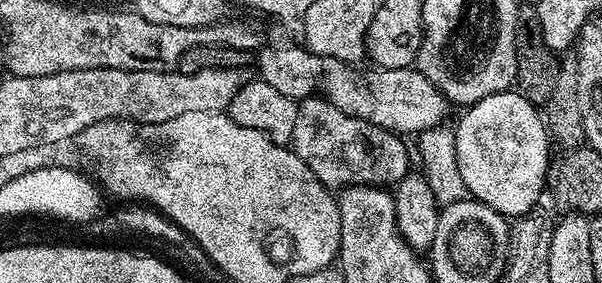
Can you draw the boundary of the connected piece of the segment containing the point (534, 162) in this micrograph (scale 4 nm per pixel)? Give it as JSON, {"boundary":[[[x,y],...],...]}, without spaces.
{"boundary":[[[519,91],[495,93],[478,103],[467,106],[460,117],[456,131],[456,158],[458,171],[462,171],[462,183],[466,183],[468,193],[473,198],[504,214],[509,219],[523,217],[537,208],[536,200],[540,192],[545,192],[550,168],[548,145],[550,134],[546,128],[541,110]]]}

